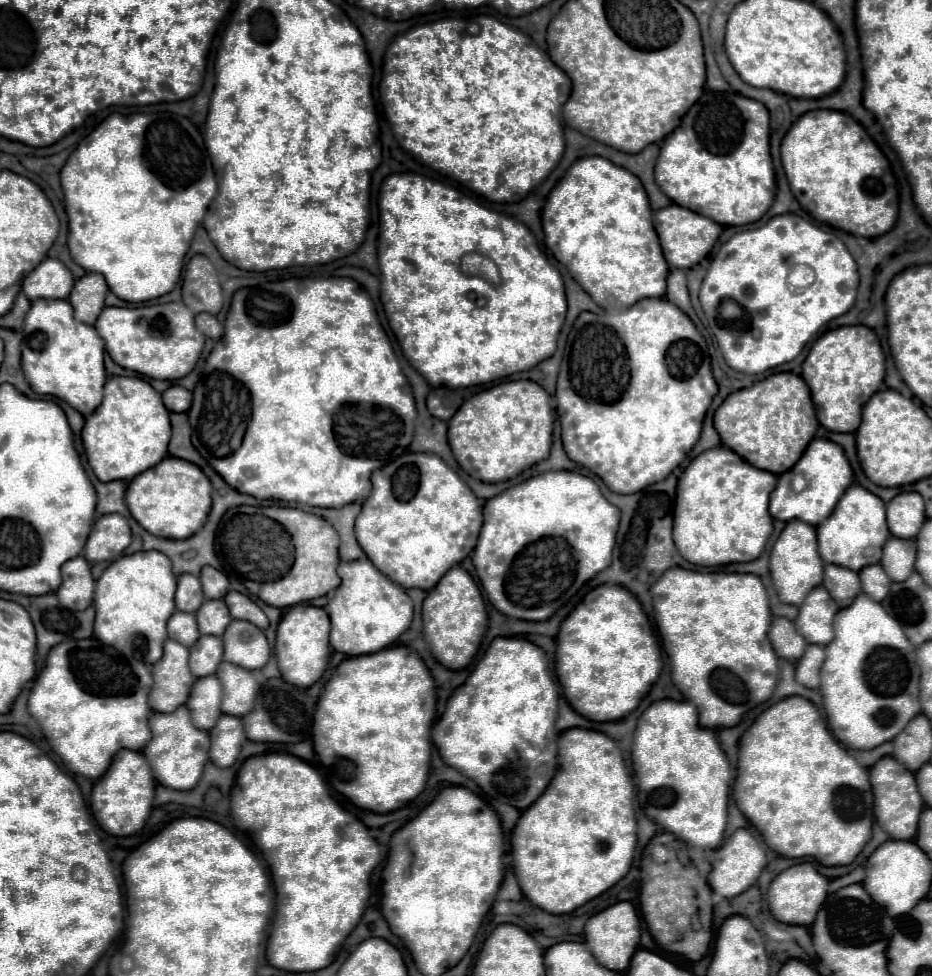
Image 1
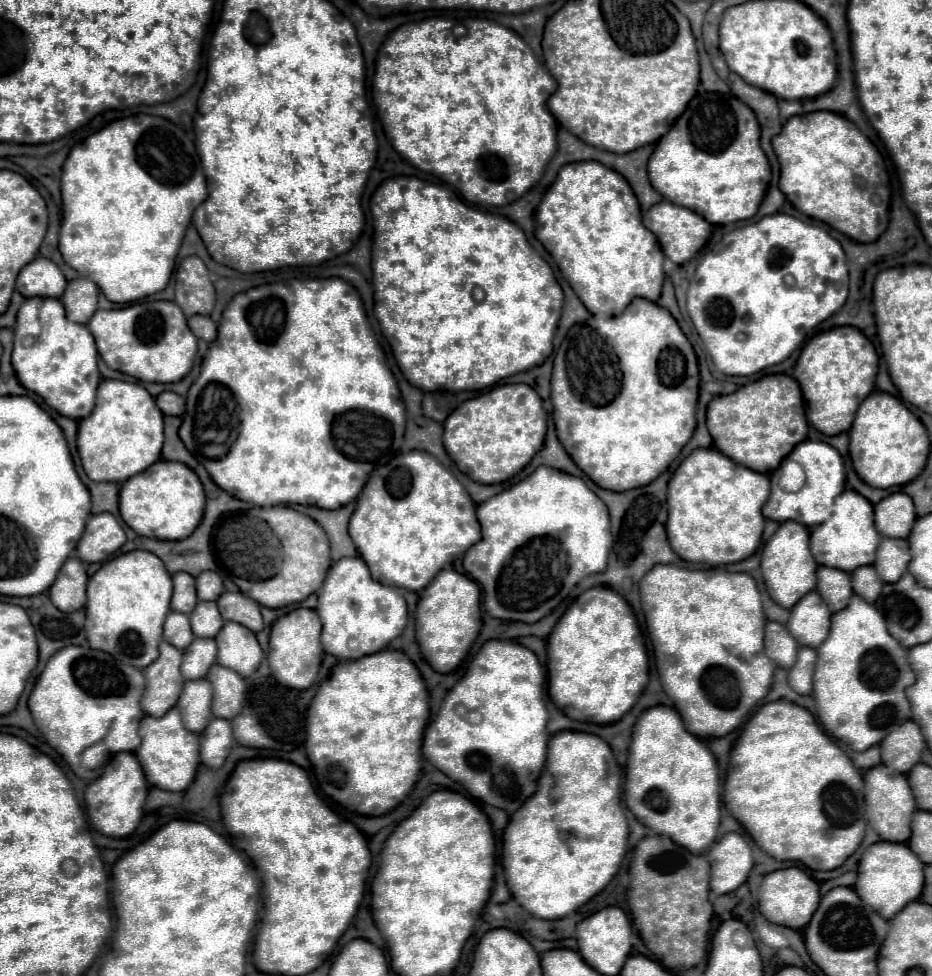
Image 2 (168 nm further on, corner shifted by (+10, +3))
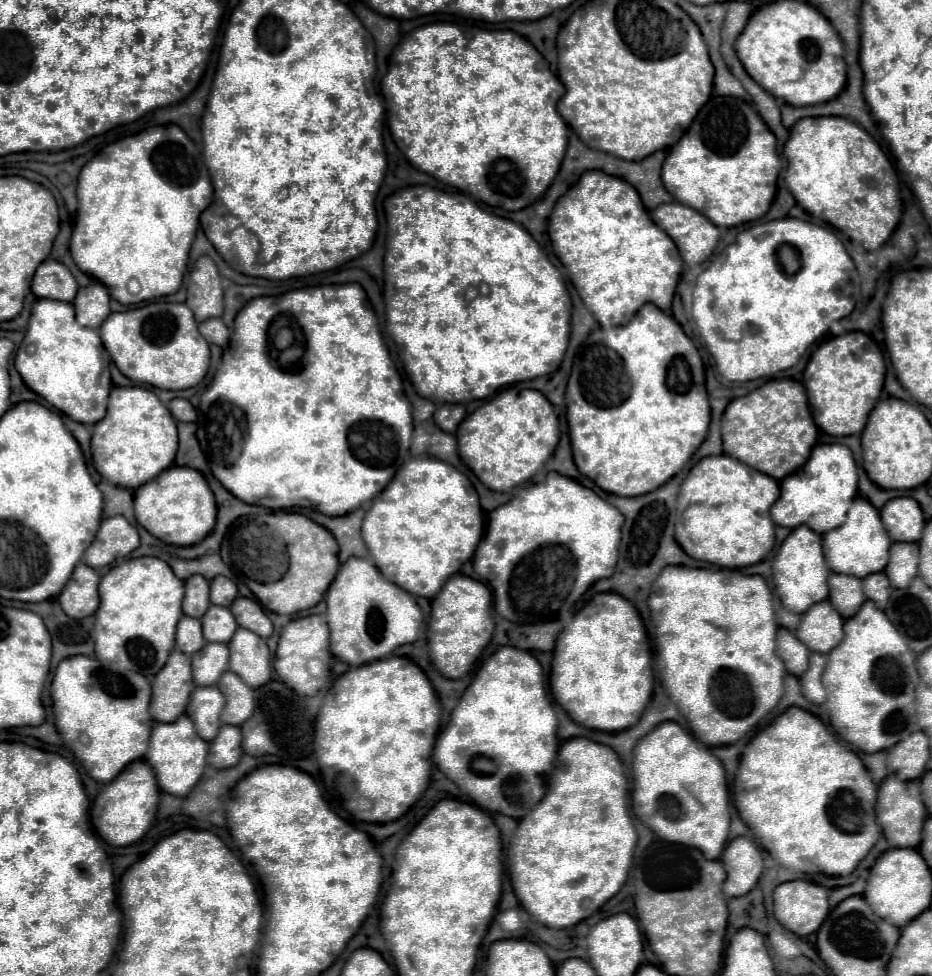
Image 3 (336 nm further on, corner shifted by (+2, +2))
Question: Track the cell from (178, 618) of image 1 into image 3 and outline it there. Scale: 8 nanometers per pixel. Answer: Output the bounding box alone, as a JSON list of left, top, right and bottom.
[176,616,206,654]

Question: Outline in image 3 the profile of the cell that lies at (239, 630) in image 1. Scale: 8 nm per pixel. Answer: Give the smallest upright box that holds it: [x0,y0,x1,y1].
[228,628,270,688]

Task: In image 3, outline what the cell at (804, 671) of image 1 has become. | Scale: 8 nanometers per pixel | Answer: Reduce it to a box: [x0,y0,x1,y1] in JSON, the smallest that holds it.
[800,654,826,704]

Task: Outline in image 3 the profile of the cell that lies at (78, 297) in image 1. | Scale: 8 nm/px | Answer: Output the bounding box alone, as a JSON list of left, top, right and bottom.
[72,282,110,328]

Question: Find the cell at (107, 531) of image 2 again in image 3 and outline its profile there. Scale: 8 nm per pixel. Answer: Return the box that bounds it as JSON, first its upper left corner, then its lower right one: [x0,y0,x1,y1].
[84,516,138,568]

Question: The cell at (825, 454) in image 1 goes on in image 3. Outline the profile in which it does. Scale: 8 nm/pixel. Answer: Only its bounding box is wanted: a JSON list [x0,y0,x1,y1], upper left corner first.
[770,444,858,534]

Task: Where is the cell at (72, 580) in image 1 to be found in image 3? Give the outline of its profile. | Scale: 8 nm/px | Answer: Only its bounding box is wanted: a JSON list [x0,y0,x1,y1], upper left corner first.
[58,562,100,618]

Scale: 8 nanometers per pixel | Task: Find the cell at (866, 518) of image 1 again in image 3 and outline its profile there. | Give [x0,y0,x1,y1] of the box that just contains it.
[822,496,892,578]

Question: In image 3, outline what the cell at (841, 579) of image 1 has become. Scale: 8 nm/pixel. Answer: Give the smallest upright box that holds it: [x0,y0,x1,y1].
[828,574,864,618]

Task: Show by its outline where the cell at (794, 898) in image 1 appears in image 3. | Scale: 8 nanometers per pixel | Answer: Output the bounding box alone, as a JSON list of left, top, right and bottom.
[772,880,828,936]

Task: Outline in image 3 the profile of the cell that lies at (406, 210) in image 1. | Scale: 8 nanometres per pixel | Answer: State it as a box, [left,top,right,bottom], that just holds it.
[384,186,572,402]

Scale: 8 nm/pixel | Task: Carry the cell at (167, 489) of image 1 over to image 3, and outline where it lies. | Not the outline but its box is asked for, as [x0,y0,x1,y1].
[134,466,216,546]

